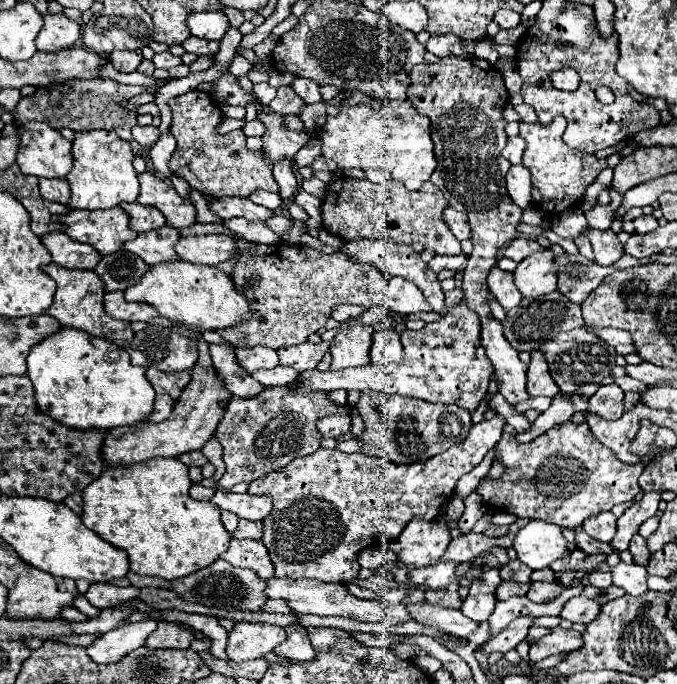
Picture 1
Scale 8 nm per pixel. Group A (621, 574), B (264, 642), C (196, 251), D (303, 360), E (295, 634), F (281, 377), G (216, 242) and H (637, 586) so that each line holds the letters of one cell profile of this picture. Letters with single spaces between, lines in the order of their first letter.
A H
B
C G
D
E
F

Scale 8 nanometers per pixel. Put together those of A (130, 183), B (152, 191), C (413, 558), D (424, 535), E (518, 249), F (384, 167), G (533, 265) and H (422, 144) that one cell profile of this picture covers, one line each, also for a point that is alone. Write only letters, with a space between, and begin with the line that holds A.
A
B
C D
E
F H
G

